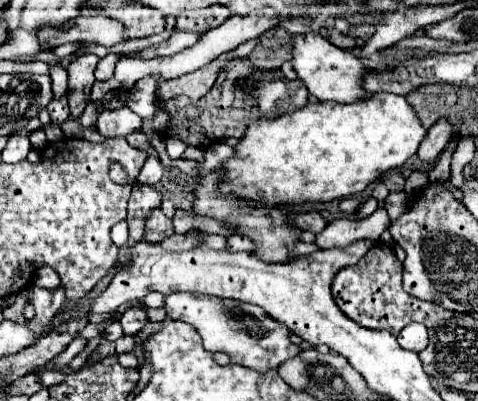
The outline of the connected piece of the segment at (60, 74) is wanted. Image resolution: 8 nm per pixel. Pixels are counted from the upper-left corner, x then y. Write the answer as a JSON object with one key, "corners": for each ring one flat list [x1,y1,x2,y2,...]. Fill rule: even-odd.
{"corners":[[51,64,51,80,53,80,55,98,63,96,67,92,67,70,57,64]]}

